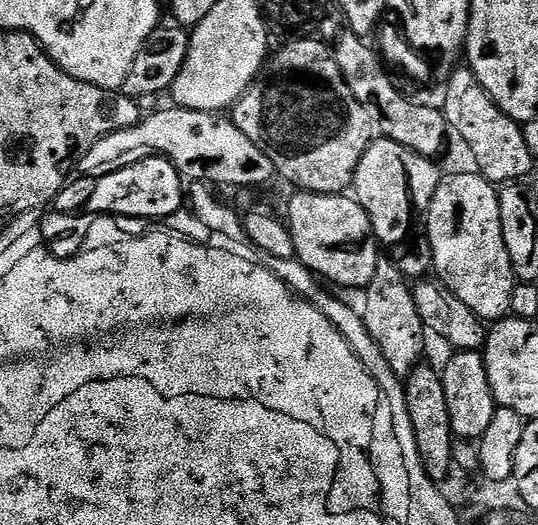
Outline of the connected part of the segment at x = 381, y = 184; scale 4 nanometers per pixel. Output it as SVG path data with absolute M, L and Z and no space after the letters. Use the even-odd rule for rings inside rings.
M372 139L355 171L353 196L369 214L380 245L403 244L410 238L415 223L426 217L440 179L441 168L434 159L392 140Z

